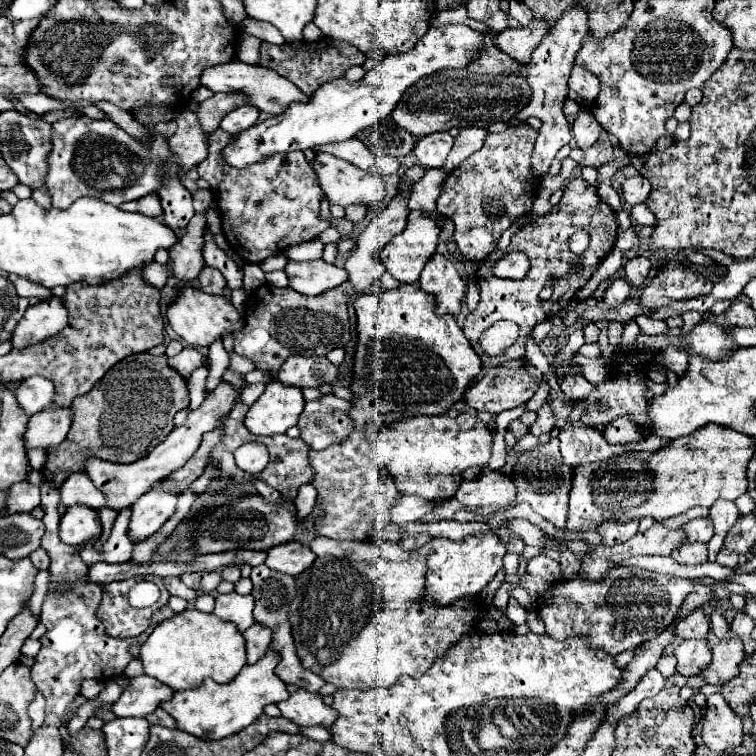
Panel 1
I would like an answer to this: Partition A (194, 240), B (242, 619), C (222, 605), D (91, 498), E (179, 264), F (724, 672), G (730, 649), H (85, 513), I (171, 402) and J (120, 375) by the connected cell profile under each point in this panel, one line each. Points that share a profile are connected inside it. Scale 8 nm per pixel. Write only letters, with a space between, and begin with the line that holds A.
A E
B C
D
F G
H
I J

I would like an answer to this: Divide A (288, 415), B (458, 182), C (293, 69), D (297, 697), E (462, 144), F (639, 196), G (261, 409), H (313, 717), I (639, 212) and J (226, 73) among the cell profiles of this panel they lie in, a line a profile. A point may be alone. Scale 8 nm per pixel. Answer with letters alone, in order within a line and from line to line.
A G
B
C
D H
E
F
I
J

